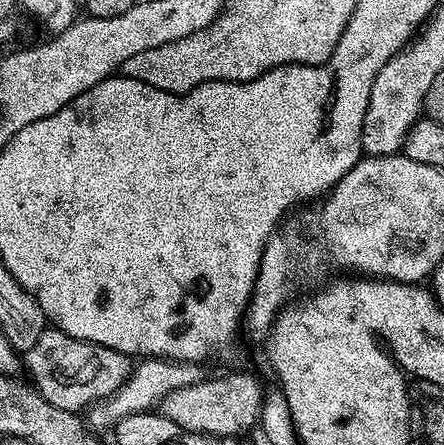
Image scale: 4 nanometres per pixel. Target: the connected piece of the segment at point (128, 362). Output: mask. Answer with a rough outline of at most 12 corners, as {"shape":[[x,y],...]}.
{"shape":[[48,326],[21,356],[53,406],[82,413],[132,357]]}

